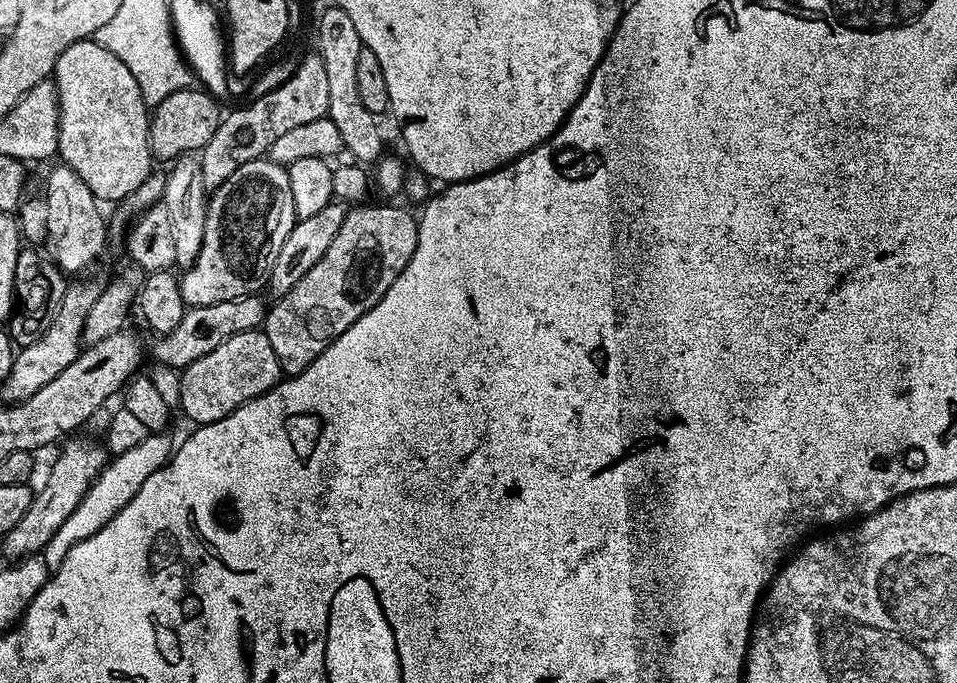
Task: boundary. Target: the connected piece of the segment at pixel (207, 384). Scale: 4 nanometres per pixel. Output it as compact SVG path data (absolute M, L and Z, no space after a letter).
M249 330L247 332L235 332L233 336L226 338L226 342L222 342L222 346L210 350L210 354L190 362L188 367L183 369L179 375L181 382L179 411L185 412L193 420L193 425L199 426L218 422L234 410L238 410L238 406L269 392L282 379L282 362L274 354L274 346L270 346L270 338L267 334L262 330Z

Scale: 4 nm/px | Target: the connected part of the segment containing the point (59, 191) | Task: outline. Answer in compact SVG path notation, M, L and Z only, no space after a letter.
M59 167L49 174L48 181L44 184L44 252L59 265L61 271L71 274L86 267L101 252L104 246L104 220L100 217L101 205L86 186L86 182L82 182L82 178L78 178L72 168Z

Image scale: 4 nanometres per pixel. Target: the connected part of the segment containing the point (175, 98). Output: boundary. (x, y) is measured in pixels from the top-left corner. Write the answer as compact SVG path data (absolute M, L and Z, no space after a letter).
M183 88L170 94L170 98L166 98L161 104L155 105L148 126L148 141L157 161L170 162L185 154L199 153L206 146L206 142L214 138L214 130L218 130L222 119L220 104L215 96L200 88L199 92L198 88Z

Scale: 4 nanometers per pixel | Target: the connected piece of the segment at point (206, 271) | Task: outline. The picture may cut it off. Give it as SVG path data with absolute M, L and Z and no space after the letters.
M267 158L251 160L208 198L206 228L198 258L179 273L180 294L188 308L214 306L218 302L243 301L243 296L265 287L278 250L296 224L294 194L290 194L287 167Z

